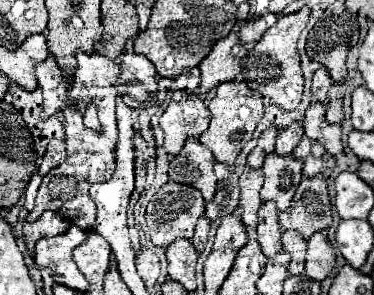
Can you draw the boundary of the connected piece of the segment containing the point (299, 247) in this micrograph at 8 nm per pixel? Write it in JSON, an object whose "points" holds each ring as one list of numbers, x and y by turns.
{"points":[[286,230,282,236,282,248,292,254,292,262,288,274,302,274,304,272,304,256,306,256,306,240,296,234,296,230]]}

